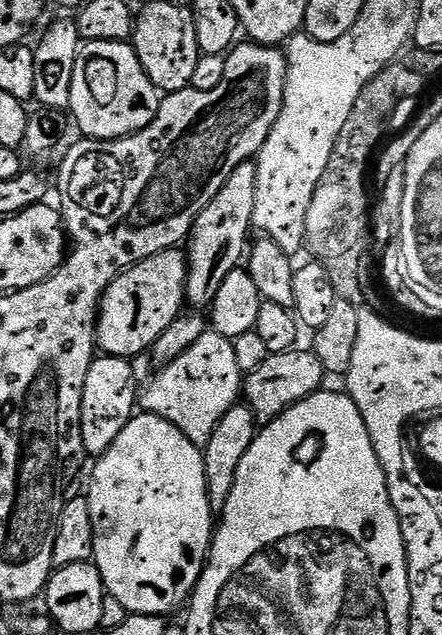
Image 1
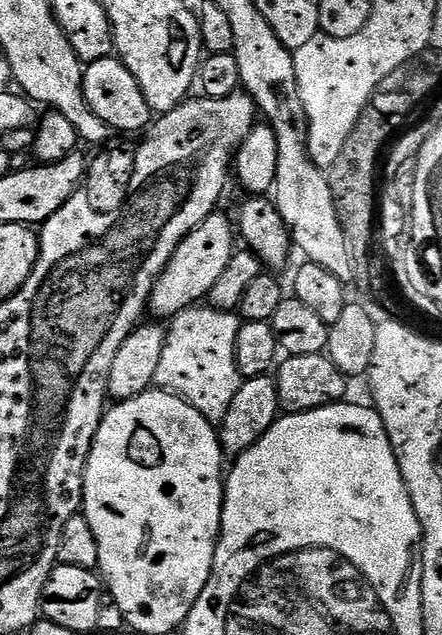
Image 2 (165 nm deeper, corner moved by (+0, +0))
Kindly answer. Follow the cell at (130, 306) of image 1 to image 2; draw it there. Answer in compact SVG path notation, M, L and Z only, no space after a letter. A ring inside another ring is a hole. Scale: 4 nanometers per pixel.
M213 214L206 218L206 222L202 222L192 231L190 235L178 246L178 250L174 250L174 254L170 258L170 262L166 266L166 270L158 278L158 282L152 291L152 299L150 301L150 312L156 318L171 318L184 312L188 308L199 305L201 301L207 297L210 290L214 290L214 282L218 282L218 278L222 275L222 270L226 270L226 266L230 266L230 258L232 253L238 248L238 232L226 217L221 214Z

